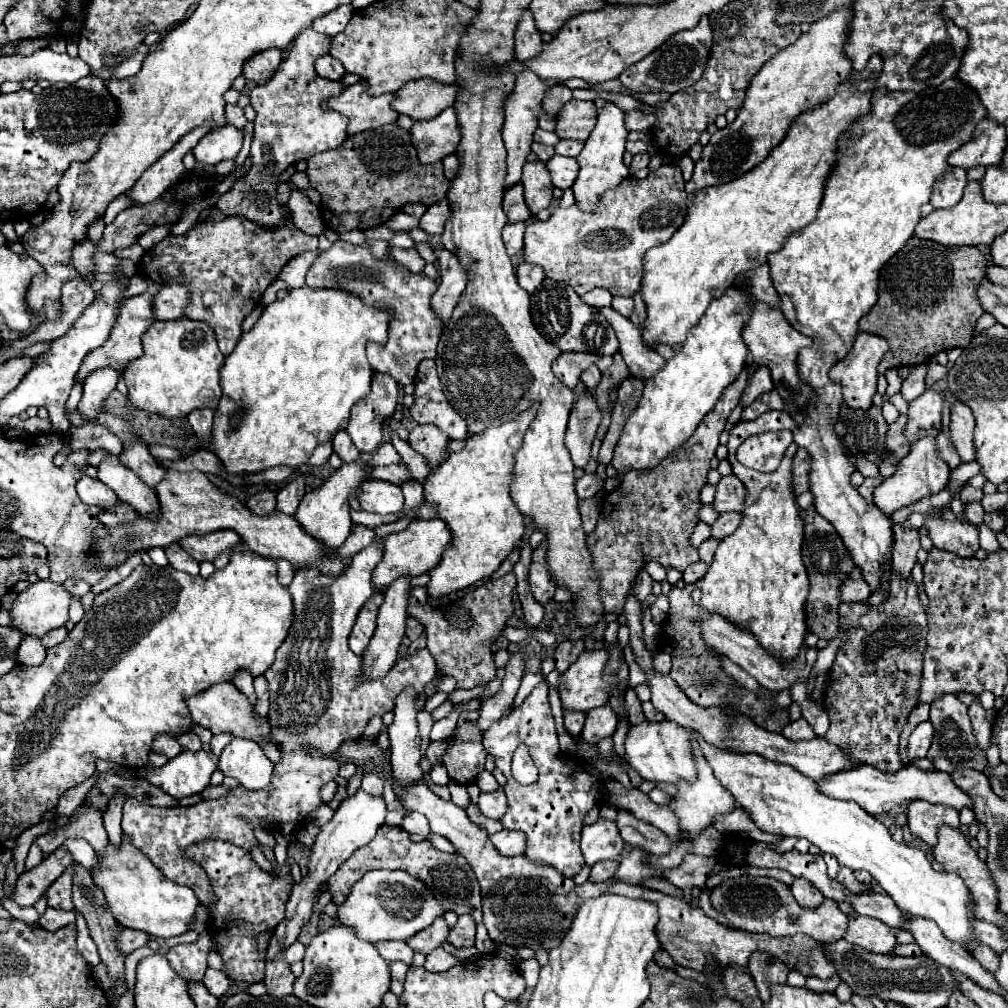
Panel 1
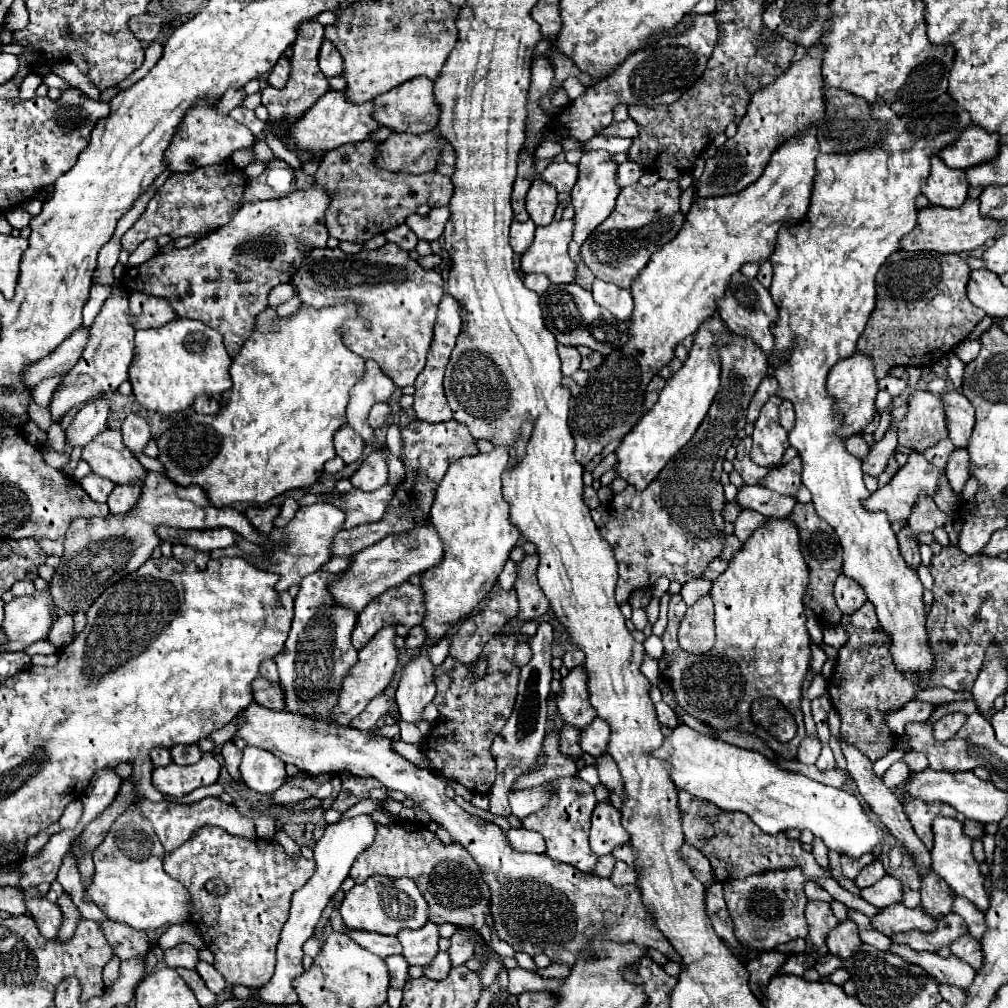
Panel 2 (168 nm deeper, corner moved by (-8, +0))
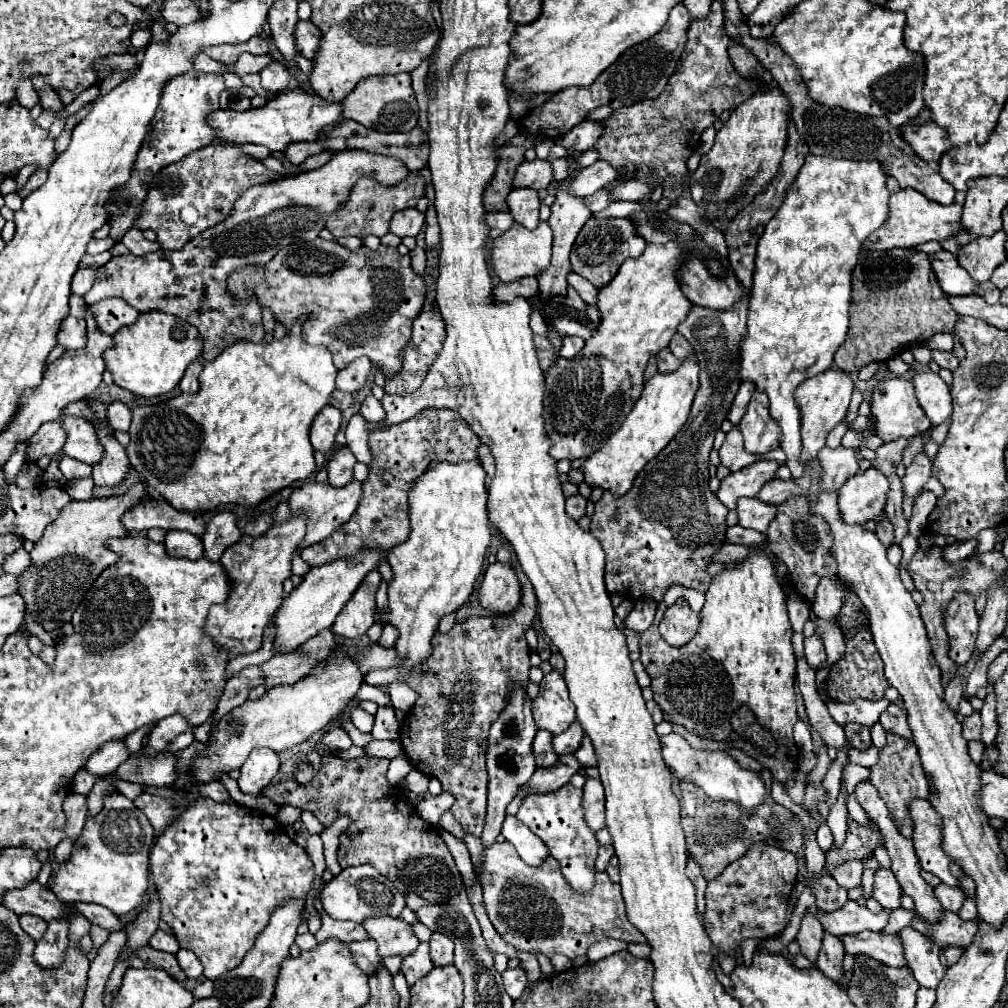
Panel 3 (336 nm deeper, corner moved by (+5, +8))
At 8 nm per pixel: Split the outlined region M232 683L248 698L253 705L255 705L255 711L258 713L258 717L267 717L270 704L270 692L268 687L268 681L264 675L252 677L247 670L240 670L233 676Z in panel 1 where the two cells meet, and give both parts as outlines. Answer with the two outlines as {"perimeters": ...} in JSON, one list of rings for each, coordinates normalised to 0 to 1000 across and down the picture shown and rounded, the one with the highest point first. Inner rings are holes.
{"perimeters":[[[[238,665],[231,671],[230,678],[246,692],[251,699],[255,696],[255,691],[251,680],[251,672],[245,665]]],[[[262,670],[253,671],[251,672],[251,680],[255,691],[253,705],[256,707],[256,711],[265,711],[268,698],[266,676]]]]}

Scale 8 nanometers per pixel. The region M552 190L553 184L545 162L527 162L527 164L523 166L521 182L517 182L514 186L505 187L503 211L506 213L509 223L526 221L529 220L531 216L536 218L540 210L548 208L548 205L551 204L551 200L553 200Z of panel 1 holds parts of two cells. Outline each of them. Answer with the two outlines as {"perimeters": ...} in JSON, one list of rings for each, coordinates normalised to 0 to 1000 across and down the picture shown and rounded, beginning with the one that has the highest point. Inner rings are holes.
{"perimeters":[[[[523,161],[519,165],[517,183],[522,203],[524,203],[527,214],[532,216],[534,210],[539,206],[544,206],[549,198],[549,183],[541,161]]],[[[513,181],[510,185],[501,186],[499,209],[502,211],[505,221],[522,219],[527,215],[517,181]]]]}

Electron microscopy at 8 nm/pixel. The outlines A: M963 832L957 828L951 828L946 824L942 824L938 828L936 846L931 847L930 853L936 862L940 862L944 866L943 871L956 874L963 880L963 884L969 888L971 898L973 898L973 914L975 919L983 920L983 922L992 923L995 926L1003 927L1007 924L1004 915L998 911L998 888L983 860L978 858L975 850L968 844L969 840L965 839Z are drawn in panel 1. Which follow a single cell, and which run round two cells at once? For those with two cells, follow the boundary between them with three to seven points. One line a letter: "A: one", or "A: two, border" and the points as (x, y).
A: one

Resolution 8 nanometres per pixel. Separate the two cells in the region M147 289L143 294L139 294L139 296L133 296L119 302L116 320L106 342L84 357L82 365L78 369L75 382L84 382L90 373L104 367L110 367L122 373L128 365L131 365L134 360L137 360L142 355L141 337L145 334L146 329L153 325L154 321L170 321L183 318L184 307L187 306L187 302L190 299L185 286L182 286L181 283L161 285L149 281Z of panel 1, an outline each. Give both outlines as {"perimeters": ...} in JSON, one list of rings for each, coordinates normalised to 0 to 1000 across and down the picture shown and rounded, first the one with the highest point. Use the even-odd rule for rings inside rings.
{"perimeters":[[[[148,279],[147,288],[142,292],[118,300],[115,317],[105,339],[83,354],[81,362],[79,362],[77,366],[74,379],[83,379],[89,370],[102,366],[103,364],[109,364],[121,370],[127,362],[130,362],[133,357],[136,357],[136,355],[141,352],[142,344],[140,334],[144,331],[145,326],[148,325],[149,322],[152,322],[153,318],[156,318],[151,308],[151,297],[153,297],[159,283],[160,282],[155,282],[155,280]]],[[[180,281],[159,283],[157,290],[151,297],[153,313],[156,318],[182,315],[182,308],[188,297],[187,288]]]]}

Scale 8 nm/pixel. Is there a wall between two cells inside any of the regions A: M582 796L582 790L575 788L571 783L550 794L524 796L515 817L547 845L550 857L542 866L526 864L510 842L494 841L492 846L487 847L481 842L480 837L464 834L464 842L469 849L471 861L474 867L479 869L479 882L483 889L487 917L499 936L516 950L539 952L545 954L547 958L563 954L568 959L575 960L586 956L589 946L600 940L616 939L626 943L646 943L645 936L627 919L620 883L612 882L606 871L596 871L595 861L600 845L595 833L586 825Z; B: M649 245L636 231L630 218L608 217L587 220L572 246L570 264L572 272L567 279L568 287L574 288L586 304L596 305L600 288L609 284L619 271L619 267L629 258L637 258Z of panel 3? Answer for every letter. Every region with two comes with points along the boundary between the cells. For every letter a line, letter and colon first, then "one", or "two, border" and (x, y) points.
A: two, border (550, 857), (556, 860), (564, 880), (580, 893), (589, 892), (596, 871)
B: two, border (572, 271), (586, 278), (598, 289)

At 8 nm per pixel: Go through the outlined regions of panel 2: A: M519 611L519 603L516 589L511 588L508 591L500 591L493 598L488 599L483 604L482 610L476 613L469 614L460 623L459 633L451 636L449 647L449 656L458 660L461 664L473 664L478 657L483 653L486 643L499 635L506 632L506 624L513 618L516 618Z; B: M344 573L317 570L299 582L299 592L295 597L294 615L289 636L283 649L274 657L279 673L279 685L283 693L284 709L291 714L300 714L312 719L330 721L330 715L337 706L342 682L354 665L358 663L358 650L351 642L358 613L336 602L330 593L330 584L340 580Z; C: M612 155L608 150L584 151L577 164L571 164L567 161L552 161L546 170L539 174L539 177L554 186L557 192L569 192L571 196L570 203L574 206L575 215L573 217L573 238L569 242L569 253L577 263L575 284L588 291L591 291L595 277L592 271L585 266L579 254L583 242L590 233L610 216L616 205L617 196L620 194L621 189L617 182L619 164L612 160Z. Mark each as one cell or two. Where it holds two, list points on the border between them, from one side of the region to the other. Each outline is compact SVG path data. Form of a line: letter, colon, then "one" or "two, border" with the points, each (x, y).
A: one
B: one
C: two, border (577, 164), (577, 179), (569, 193)

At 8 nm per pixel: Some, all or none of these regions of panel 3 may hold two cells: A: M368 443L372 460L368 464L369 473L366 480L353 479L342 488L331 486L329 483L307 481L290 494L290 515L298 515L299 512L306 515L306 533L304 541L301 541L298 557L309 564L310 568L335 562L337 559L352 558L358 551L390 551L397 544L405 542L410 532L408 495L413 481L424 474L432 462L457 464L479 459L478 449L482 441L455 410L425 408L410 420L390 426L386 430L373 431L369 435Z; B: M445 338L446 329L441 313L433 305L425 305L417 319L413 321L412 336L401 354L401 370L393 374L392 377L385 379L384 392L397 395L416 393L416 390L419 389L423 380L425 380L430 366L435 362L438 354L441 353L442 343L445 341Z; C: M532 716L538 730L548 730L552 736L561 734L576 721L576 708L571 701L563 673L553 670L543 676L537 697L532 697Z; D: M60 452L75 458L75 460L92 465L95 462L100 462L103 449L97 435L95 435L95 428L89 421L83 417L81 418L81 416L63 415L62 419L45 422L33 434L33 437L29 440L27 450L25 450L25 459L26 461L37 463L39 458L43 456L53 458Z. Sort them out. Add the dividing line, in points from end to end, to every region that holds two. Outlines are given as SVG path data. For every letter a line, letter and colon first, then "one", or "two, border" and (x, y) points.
A: two, border (362, 481), (360, 497), (350, 518), (325, 539), (300, 549)
B: one
C: one
D: two, border (61, 419), (60, 424), (65, 433), (62, 451)

